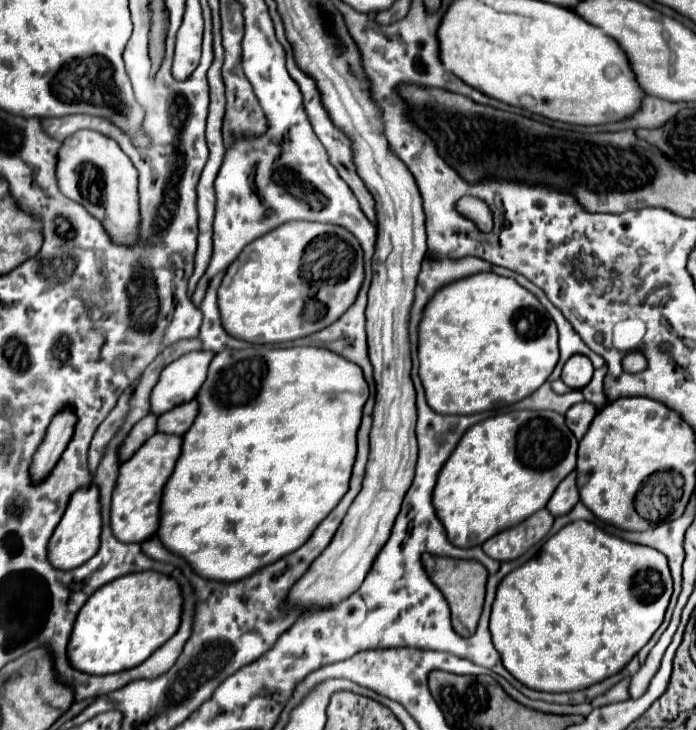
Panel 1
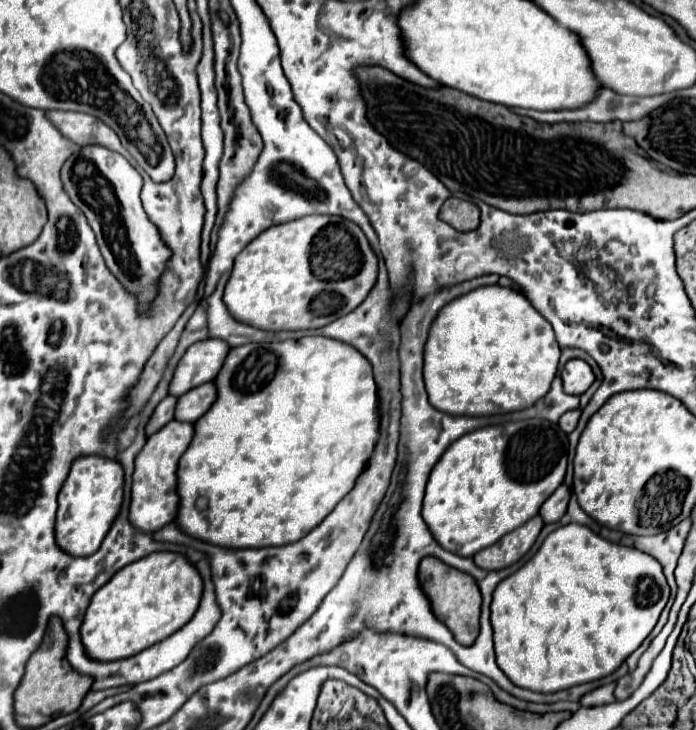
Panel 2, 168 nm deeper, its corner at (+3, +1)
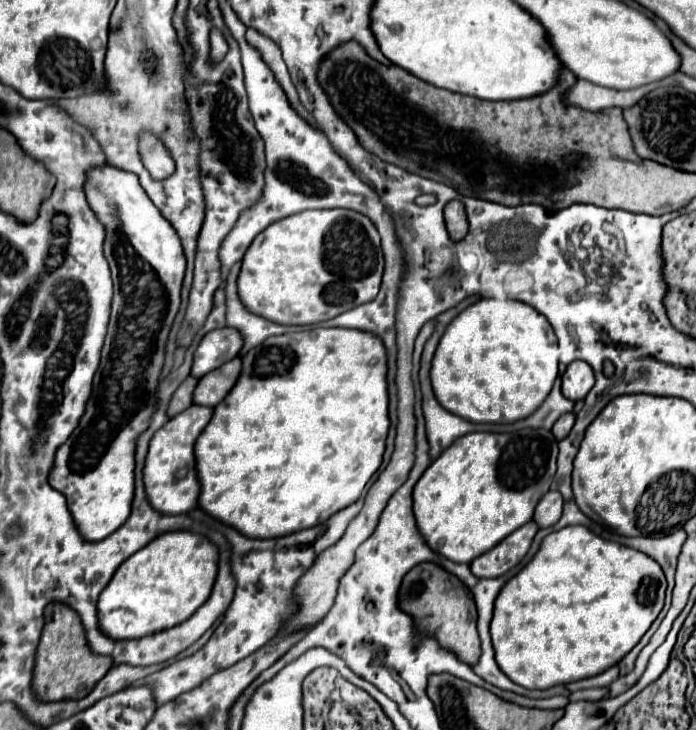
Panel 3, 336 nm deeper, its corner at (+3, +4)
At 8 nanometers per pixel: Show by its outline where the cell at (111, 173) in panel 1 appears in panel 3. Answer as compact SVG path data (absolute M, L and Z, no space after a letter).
M101 166L89 172L89 180L85 184L85 194L89 198L89 206L93 208L93 212L97 214L97 218L103 222L107 238L105 238L105 258L111 266L111 276L113 276L113 302L111 302L111 320L107 326L107 336L105 336L105 344L101 348L101 364L95 372L93 378L93 390L89 396L89 402L85 406L85 414L81 416L81 422L77 426L77 430L73 430L73 434L67 438L65 444L59 446L57 454L55 454L55 466L49 472L49 484L59 490L65 498L67 498L67 508L79 528L79 532L83 534L83 538L87 538L89 542L97 542L107 538L109 534L113 534L119 526L125 524L125 520L131 514L131 502L133 502L133 494L135 494L135 478L133 478L133 470L135 470L135 446L137 446L137 438L147 430L151 414L157 408L157 392L159 392L159 376L165 364L165 346L167 346L167 338L173 326L173 320L179 312L181 306L181 286L183 286L183 278L185 278L185 254L183 254L183 246L177 238L177 232L173 230L173 226L161 216L161 212L157 210L157 206L149 200L149 196L145 194L145 190L141 188L137 176L133 176L131 172L119 170L115 166Z

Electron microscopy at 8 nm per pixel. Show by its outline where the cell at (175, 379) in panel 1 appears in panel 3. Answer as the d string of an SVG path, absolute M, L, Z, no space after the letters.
M229 326L211 330L209 334L205 334L195 352L191 376L195 378L205 376L213 368L219 368L221 364L239 356L241 348L243 348L243 338L239 330L233 330Z

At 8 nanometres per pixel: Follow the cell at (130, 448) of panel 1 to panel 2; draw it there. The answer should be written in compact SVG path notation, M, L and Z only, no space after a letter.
M167 395L157 407L155 407L155 411L153 411L153 415L151 415L151 419L149 419L149 423L145 425L145 433L155 433L155 431L159 431L163 425L167 425L171 419L173 419L173 409L175 409L175 403L177 403L177 397L171 397L171 395Z

